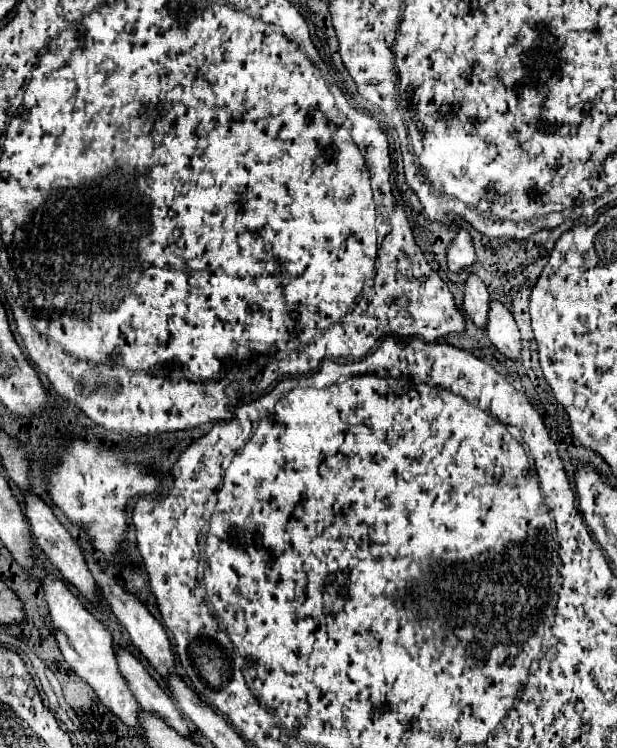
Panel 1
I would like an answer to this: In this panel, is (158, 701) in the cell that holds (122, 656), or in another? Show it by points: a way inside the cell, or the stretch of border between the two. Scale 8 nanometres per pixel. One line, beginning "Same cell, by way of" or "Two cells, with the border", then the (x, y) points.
Same cell, by way of (152, 701)

